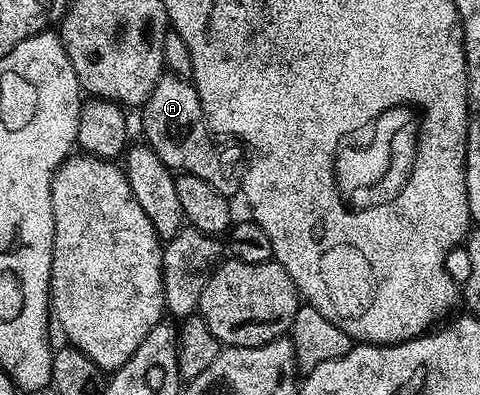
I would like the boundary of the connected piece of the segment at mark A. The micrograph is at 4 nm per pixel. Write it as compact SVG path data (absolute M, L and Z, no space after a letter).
M165 73L160 76L160 80L154 85L154 89L150 93L150 97L148 100L142 104L142 112L144 111L144 116L141 117L140 123L144 126L144 135L146 138L147 146L151 147L152 152L160 158L162 162L165 163L167 167L169 167L173 172L183 173L186 175L193 175L194 177L201 178L202 181L206 181L210 184L216 185L219 184L219 179L223 177L224 171L220 168L220 155L216 152L216 147L212 144L213 136L210 134L208 130L208 124L204 121L204 114L202 113L202 109L200 108L200 102L198 101L198 93L196 92L196 88L192 86L191 82L187 78L179 79L176 75L171 75L171 73Z

